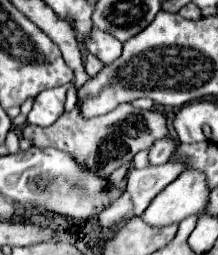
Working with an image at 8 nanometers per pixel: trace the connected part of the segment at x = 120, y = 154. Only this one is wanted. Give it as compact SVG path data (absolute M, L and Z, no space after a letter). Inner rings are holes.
M76 104L70 112L64 112L60 120L48 128L28 124L22 132L24 138L30 138L34 146L52 146L64 152L70 152L86 164L88 168L100 172L102 176L112 174L122 164L130 162L136 152L146 150L158 140L158 136L166 136L166 116L156 110L138 110L132 104L120 104L112 112L96 118L84 118L80 112L80 104Z

